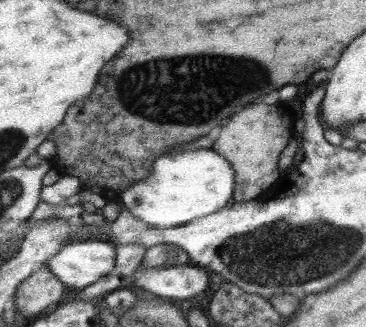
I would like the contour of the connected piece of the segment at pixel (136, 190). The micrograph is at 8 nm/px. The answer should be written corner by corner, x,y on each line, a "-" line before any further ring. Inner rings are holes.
194,149
194,151
170,151
156,161
152,173
144,177
144,181
134,183
121,193
122,205
140,221
147,223
152,228
164,229
178,227
198,217
204,217
219,212
226,206
230,198
234,198
235,170
232,164
210,149

